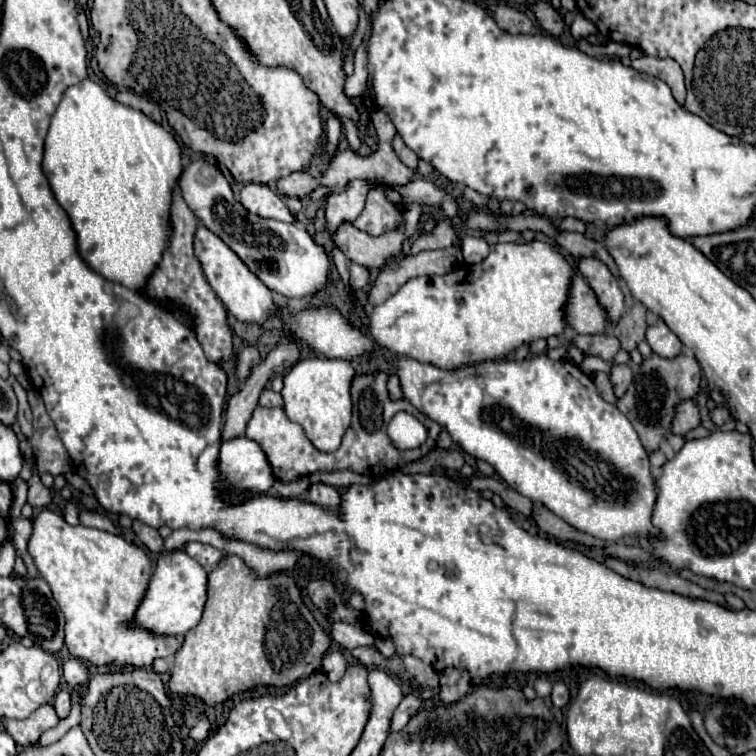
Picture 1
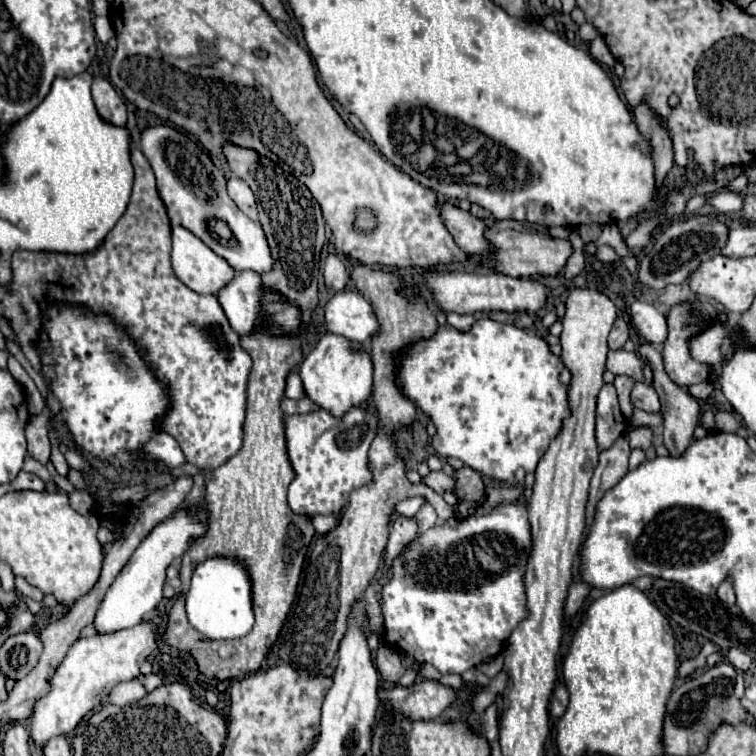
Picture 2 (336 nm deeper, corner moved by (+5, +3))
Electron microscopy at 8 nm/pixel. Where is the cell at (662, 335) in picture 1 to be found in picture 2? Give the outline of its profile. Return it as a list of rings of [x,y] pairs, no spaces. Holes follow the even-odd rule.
[[[635,301],[631,305],[631,319],[633,319],[633,325],[637,327],[639,335],[645,341],[649,341],[653,345],[661,345],[667,339],[667,321],[653,305]]]

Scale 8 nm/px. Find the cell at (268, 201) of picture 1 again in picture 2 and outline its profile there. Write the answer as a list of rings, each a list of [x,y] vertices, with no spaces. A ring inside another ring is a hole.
[[[231,177],[227,181],[227,191],[229,191],[231,199],[237,203],[237,207],[247,217],[257,221],[257,203],[255,203],[255,197],[253,197],[253,191],[249,189],[249,185],[243,179],[239,179],[239,177]]]

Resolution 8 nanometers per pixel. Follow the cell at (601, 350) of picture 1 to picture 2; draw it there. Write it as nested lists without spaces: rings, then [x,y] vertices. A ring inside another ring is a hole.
[[[617,319],[611,333],[609,333],[609,349],[613,349],[613,351],[623,349],[627,339],[629,339],[629,325],[627,325],[627,321]]]

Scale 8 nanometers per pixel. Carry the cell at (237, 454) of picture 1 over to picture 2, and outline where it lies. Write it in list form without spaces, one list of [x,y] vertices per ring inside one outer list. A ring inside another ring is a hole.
[[[185,503],[169,515],[165,521],[157,523],[151,533],[141,541],[141,545],[135,549],[127,565],[121,569],[113,585],[109,587],[105,599],[101,601],[99,613],[95,615],[95,627],[99,633],[113,633],[119,629],[127,629],[131,625],[137,625],[145,619],[149,611],[153,611],[161,599],[163,599],[163,585],[165,585],[165,571],[171,565],[173,559],[179,559],[187,553],[193,541],[201,539],[207,533],[209,525],[209,511],[205,503],[199,503],[195,507],[187,507]]]

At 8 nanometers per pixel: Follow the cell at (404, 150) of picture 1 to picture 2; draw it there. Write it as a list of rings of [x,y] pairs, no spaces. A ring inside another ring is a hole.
[[[437,201],[439,215],[447,227],[447,231],[453,235],[455,243],[465,251],[473,255],[483,255],[489,251],[487,241],[483,239],[485,221],[473,217],[469,211],[461,211],[449,201]]]

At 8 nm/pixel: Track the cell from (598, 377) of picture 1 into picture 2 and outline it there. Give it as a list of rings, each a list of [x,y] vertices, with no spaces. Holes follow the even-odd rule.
[[[619,375],[619,377],[615,377],[615,389],[617,389],[617,393],[619,393],[619,407],[621,407],[621,411],[623,411],[623,415],[627,417],[627,419],[631,419],[633,417],[633,405],[631,405],[631,401],[629,401],[629,393],[631,393],[631,389],[633,389],[633,381],[631,381],[631,377],[623,377],[623,375]]]

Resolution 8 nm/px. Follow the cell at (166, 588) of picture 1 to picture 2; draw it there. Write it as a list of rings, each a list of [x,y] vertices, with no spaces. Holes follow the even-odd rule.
[[[141,621],[135,627],[121,629],[109,635],[81,637],[57,667],[51,679],[51,691],[35,703],[31,715],[31,737],[37,747],[43,747],[55,735],[67,735],[77,723],[97,707],[111,691],[113,685],[139,677],[141,663],[157,649],[159,625]]]

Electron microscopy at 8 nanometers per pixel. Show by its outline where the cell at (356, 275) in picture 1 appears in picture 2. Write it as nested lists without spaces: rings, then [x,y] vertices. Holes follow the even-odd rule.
[[[329,255],[323,265],[323,277],[325,277],[325,285],[329,289],[341,291],[347,285],[349,273],[347,273],[347,267],[335,255]]]

